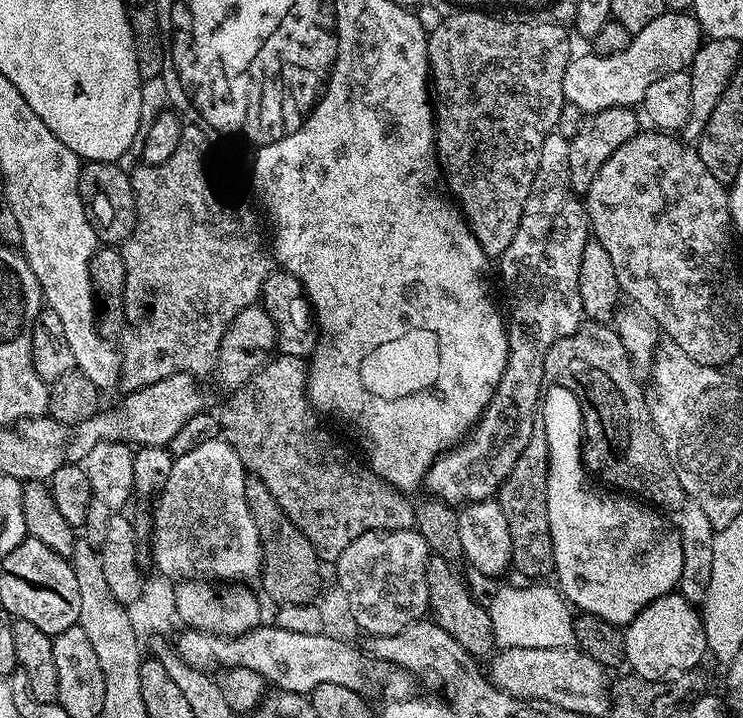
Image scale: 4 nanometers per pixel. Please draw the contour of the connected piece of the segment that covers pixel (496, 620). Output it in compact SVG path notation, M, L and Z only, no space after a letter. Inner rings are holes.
M524 582L521 588L500 588L492 596L492 601L487 601L486 607L490 614L490 626L494 626L494 638L496 639L497 645L500 648L549 648L550 646L562 646L563 648L569 647L573 643L572 639L572 621L574 619L573 609L570 607L567 600L564 599L563 595L555 587L552 588L548 582Z

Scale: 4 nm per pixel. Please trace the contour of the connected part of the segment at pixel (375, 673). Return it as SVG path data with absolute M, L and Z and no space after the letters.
M266 624L257 626L253 628L251 631L246 632L240 636L234 637L226 637L215 635L213 632L206 631L198 631L196 629L185 629L184 633L182 633L176 644L174 643L175 651L178 652L180 659L187 662L192 668L198 668L201 670L212 670L212 667L218 666L217 668L244 668L248 670L254 670L255 673L262 674L264 680L267 683L270 683L273 687L280 689L284 692L298 692L301 694L310 694L314 691L318 686L322 686L322 682L334 682L334 686L346 686L350 690L354 690L355 692L365 694L367 697L373 698L372 696L376 696L379 692L384 692L389 688L392 691L392 694L395 694L397 697L404 698L409 695L409 688L412 684L413 677L409 675L403 668L399 666L393 666L391 664L386 663L384 660L375 660L374 657L369 656L367 652L361 650L359 647L351 648L350 645L347 644L344 640L339 640L336 636L328 636L329 634L325 634L324 632L319 632L318 634L294 634L294 630L282 630L280 627L275 624Z

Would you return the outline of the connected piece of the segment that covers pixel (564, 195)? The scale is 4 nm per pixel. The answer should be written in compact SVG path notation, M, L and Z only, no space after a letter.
M556 131L551 132L551 134L548 135L546 142L542 142L542 158L538 161L538 174L534 174L534 186L530 186L530 198L526 198L526 206L522 210L522 222L518 222L518 234L514 234L514 242L510 242L510 246L506 246L504 253L498 257L500 276L504 279L504 292L508 295L508 312L506 308L508 361L506 362L506 370L502 374L502 378L498 382L498 386L494 390L494 394L486 406L484 415L481 416L480 421L476 423L476 427L472 429L467 439L465 439L455 451L437 460L427 474L426 488L429 488L429 490L432 491L429 493L431 493L433 497L439 498L449 505L463 506L469 502L490 500L499 493L500 487L503 486L506 482L506 478L510 474L510 470L514 470L514 466L518 462L522 450L526 450L533 443L532 435L534 435L535 432L537 435L540 397L546 387L546 377L544 374L544 359L546 358L546 354L550 350L550 346L554 346L554 342L558 342L558 338L566 338L570 334L574 334L579 330L582 321L585 319L582 298L579 294L578 274L579 266L582 261L582 252L585 250L586 244L590 239L590 225L588 223L585 201L572 189L572 183L570 182L570 146L568 145L568 142L568 138L563 137L562 134Z

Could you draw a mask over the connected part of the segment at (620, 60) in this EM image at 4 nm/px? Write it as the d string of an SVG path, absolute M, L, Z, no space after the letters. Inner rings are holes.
M665 10L645 29L635 33L630 46L618 50L618 54L573 55L566 66L566 78L562 78L564 99L578 106L583 114L639 105L646 94L646 86L658 82L658 78L666 78L666 74L685 71L701 43L702 33L695 15L684 10Z

